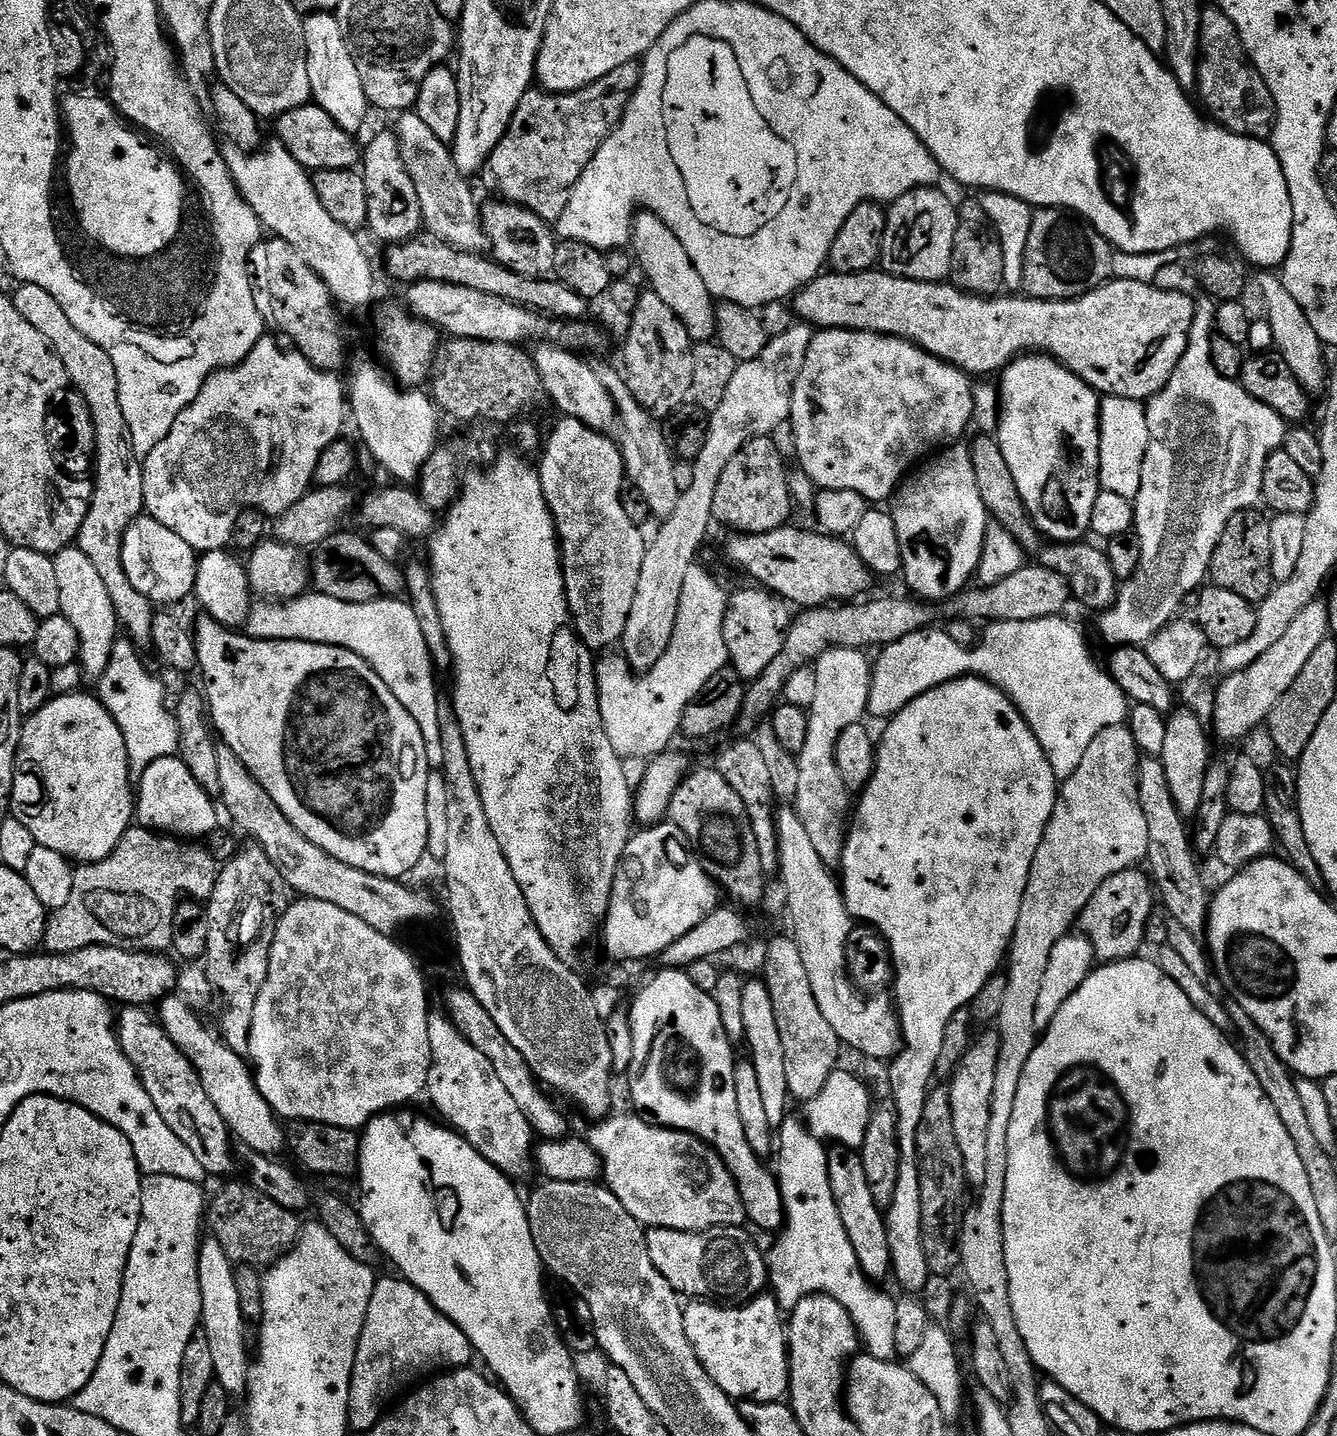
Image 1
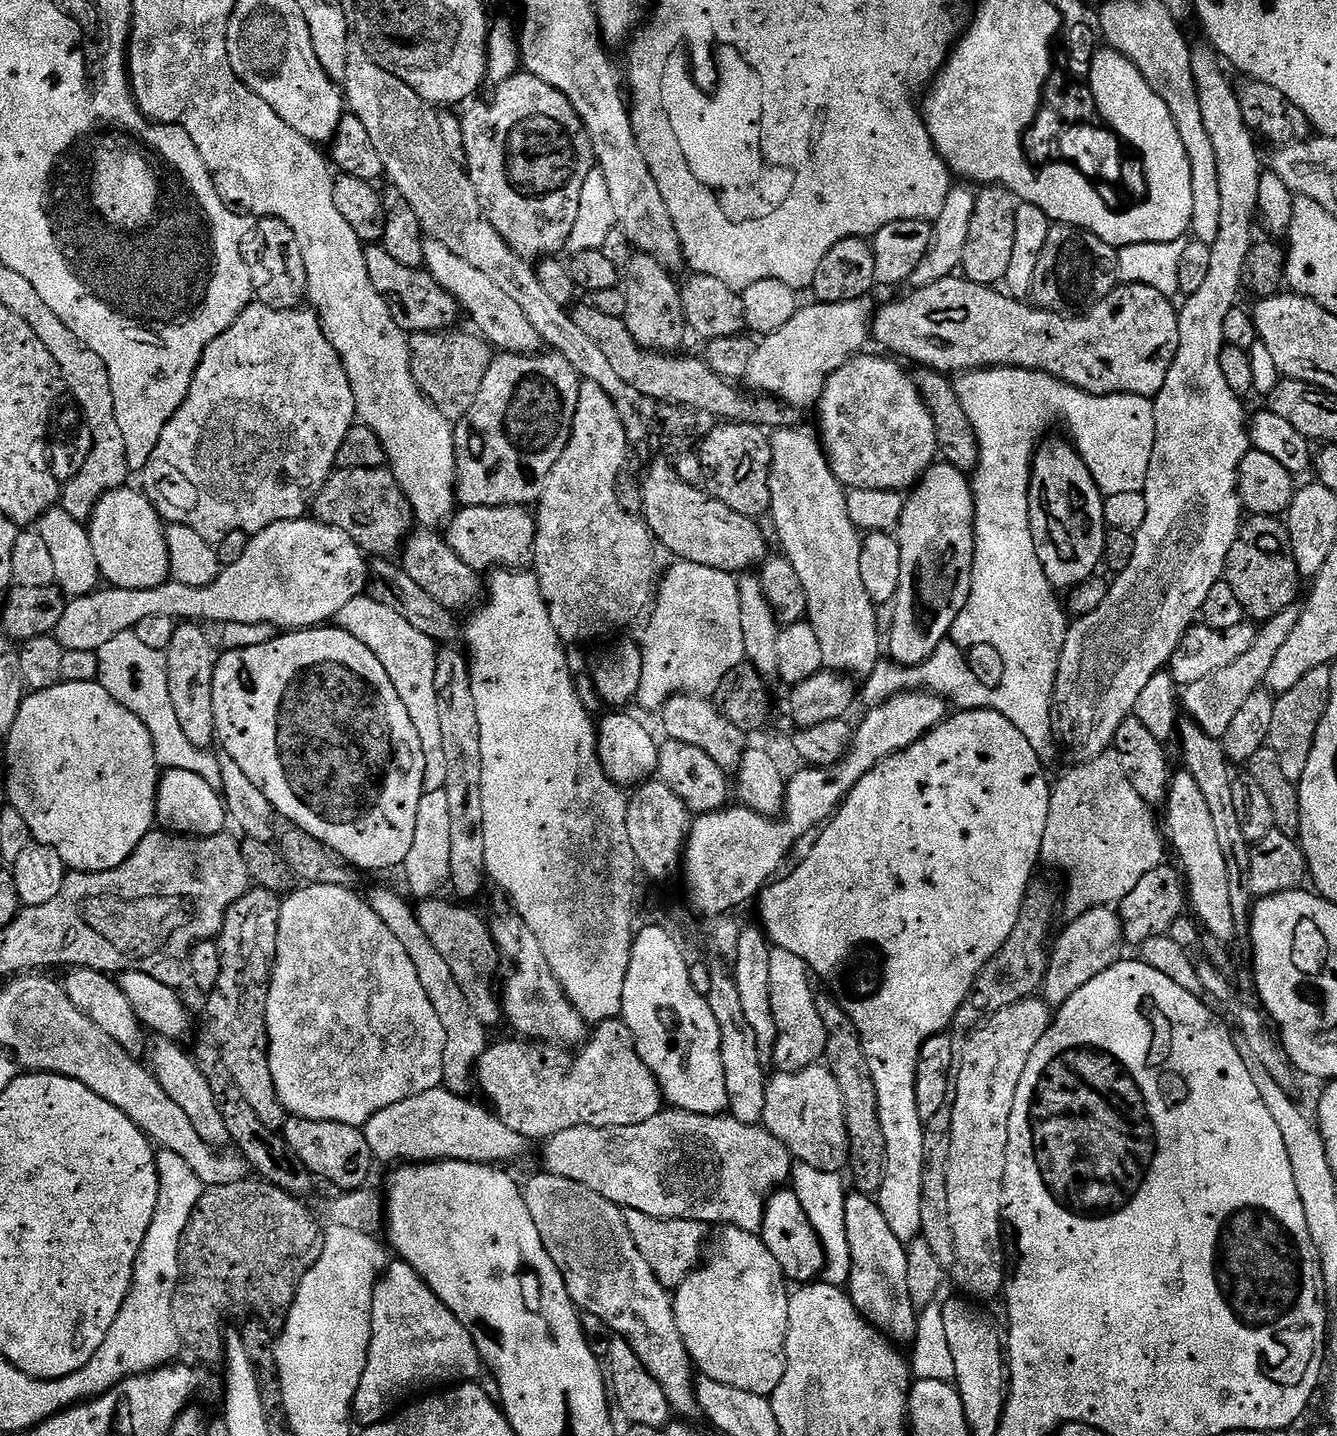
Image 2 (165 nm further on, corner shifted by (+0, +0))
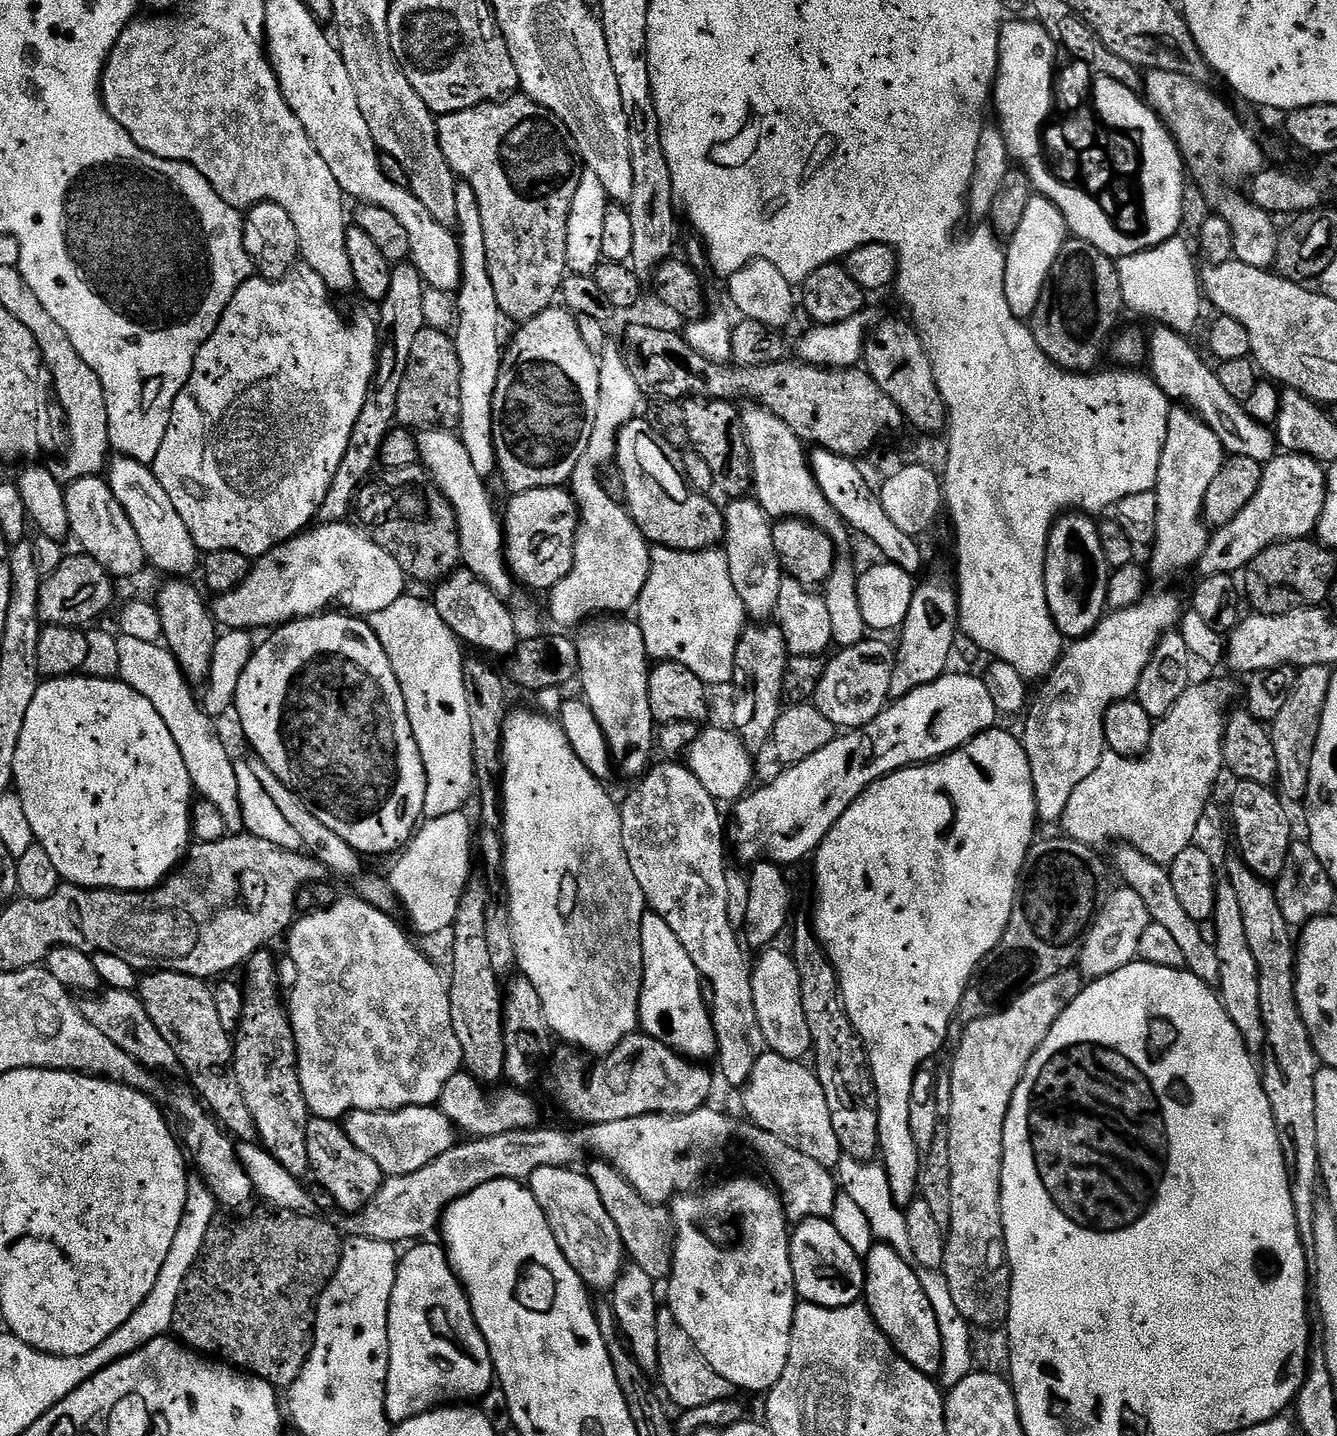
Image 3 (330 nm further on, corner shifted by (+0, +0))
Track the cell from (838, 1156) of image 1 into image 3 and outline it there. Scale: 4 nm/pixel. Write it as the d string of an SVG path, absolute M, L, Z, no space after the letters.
M873 1243L870 1254L864 1260L864 1296L874 1322L894 1345L896 1353L906 1358L906 1362L910 1362L910 1366L922 1374L936 1378L942 1366L942 1330L938 1330L938 1318L934 1318L934 1306L930 1306L930 1298L926 1298L926 1290L922 1290L921 1273L908 1263L889 1244Z

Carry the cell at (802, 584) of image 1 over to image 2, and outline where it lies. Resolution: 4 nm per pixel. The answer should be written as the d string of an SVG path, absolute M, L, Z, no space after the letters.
M667 459L664 460L656 460L649 466L644 476L644 489L640 492L644 499L642 519L659 547L673 552L677 561L685 560L733 574L747 573L763 565L769 559L770 551L763 530L756 525L759 523L753 517L730 510L730 506L709 496L704 488L682 482L675 467Z

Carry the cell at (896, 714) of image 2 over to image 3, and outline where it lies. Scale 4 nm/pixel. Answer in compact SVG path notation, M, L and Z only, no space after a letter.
M952 672L939 676L930 684L923 684L914 690L903 693L897 702L889 703L866 726L845 731L837 735L818 754L797 764L789 764L778 778L770 784L753 789L748 795L735 803L734 834L731 833L736 852L747 862L771 862L781 866L796 864L803 856L811 857L826 838L838 818L846 814L856 799L872 784L878 783L883 776L889 776L903 768L911 768L938 760L955 752L963 744L968 744L981 732L997 727L998 713L994 698L979 675L967 676L964 672Z

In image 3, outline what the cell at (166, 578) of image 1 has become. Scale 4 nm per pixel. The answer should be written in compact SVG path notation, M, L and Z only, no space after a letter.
M91 476L75 480L67 485L66 514L68 515L68 531L71 539L80 543L79 551L83 555L94 558L104 567L109 576L136 576L146 568L142 542L138 542L138 534L134 526L130 526L130 518L126 518L126 510L122 510L122 502L114 498L107 479Z

